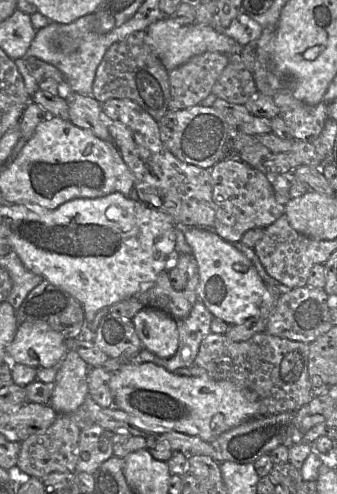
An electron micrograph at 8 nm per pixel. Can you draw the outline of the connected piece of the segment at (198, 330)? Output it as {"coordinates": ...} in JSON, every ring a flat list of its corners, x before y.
{"coordinates":[[197,301,187,318,176,320,179,345,173,357,163,359,143,348,131,361,142,363,154,360,172,373,179,368,189,368,198,354,202,340,211,333,213,318,204,304]]}

